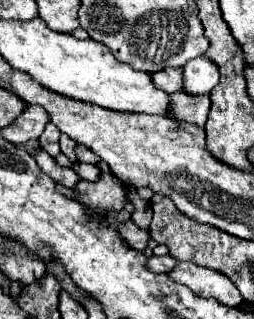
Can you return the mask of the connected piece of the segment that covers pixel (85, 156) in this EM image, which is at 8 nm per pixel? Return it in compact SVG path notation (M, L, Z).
M76 144L74 150L78 154L78 162L88 162L88 164L94 164L94 166L100 164L100 156L96 156L94 152L90 152L90 148L86 148L82 144Z

